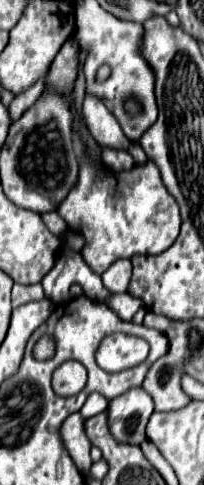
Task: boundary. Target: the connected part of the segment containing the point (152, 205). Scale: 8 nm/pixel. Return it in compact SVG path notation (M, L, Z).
M75 124L79 132L85 154L81 158L81 172L77 186L59 206L59 216L73 228L79 228L87 244L81 250L83 260L97 274L105 272L119 258L133 258L137 254L161 254L179 236L179 206L175 198L167 192L161 174L153 162L145 166L135 166L129 172L113 174L111 170L91 166L89 154L97 156L99 148L85 130L85 124Z

